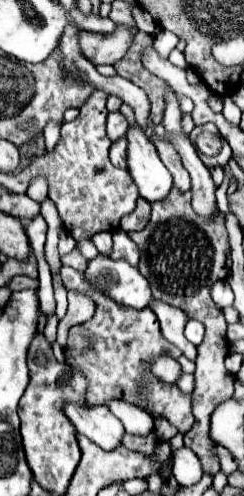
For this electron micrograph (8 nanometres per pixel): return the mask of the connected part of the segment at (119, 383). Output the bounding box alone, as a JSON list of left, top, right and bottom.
[63,292,193,432]

